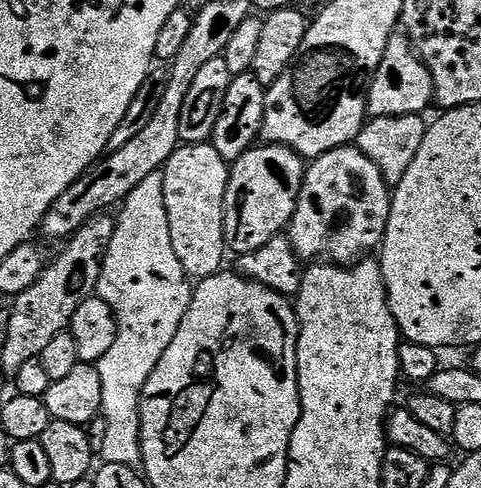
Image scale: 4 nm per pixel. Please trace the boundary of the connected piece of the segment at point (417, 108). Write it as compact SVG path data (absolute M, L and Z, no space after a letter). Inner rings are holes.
M395 31L384 47L384 59L376 67L370 88L366 90L366 111L370 117L396 117L398 115L422 115L429 105L435 104L434 84L428 67L414 50L405 33Z

